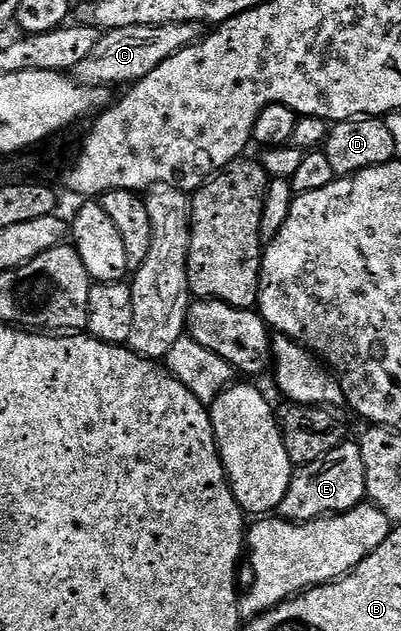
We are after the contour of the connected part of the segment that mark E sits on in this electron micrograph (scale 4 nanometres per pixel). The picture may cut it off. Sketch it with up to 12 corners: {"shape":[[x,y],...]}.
{"shape":[[361,445],[299,465],[277,517],[310,522],[363,505]]}

